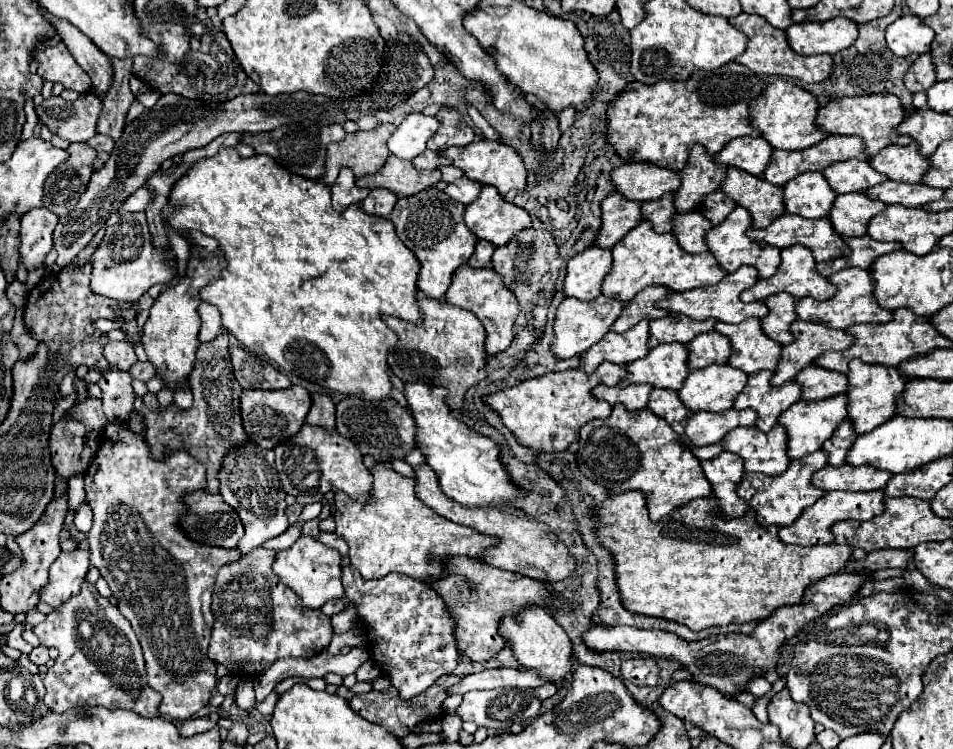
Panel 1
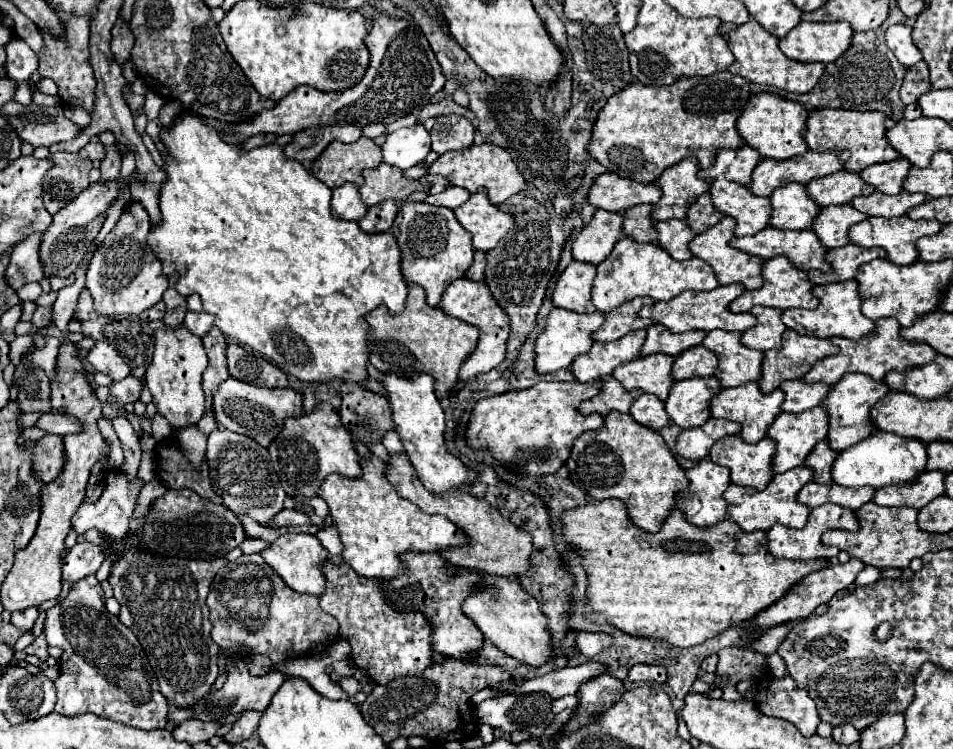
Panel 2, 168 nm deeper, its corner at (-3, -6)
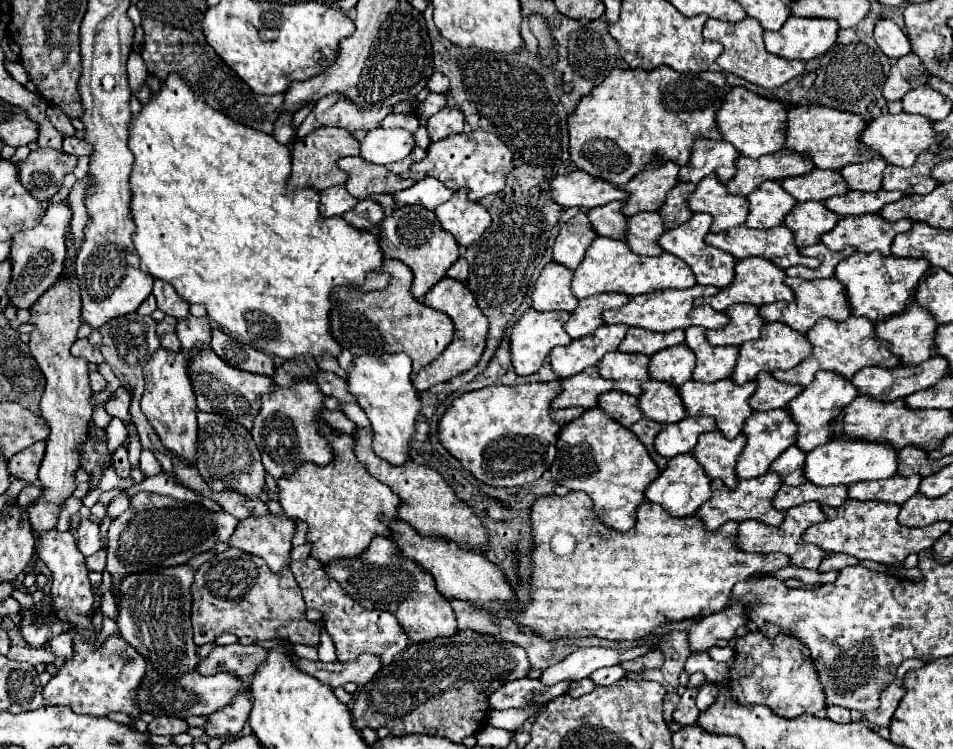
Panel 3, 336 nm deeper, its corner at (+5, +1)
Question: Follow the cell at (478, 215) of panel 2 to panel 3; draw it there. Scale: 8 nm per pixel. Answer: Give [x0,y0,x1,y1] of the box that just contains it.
[435,190,491,246]

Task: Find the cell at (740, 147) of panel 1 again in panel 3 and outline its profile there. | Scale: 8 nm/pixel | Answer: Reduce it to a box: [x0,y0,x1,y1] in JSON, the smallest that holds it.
[679,138,739,184]

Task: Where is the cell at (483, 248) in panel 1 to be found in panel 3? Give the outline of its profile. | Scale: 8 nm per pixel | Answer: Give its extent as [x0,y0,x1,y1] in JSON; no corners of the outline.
[447,256,469,282]

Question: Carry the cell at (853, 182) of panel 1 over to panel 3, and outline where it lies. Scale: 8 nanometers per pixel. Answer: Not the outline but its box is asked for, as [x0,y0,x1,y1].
[781,168,849,202]

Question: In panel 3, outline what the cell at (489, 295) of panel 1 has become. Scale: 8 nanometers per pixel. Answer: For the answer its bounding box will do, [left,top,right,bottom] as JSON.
[413,278,489,392]

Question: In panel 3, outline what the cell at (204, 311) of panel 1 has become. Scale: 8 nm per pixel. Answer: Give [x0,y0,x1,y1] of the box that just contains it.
[153,280,189,318]

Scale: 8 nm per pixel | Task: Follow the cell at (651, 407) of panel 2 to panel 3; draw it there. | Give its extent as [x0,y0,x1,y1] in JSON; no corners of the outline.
[599,390,643,426]

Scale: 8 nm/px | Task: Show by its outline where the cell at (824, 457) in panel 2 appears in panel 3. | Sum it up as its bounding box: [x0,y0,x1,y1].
[771,444,807,486]

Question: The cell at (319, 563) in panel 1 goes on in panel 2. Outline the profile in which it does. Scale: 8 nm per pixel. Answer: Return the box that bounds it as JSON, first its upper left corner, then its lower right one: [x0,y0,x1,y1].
[261,533,329,595]

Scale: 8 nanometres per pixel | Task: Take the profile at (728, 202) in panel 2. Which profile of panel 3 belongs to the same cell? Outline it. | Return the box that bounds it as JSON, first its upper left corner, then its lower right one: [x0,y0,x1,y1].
[689,174,749,232]

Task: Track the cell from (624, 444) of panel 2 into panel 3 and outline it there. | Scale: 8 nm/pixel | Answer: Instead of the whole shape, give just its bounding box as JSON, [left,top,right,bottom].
[551,408,661,530]

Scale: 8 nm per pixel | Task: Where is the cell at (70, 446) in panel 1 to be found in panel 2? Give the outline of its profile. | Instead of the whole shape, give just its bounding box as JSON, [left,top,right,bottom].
[33,439,65,483]

